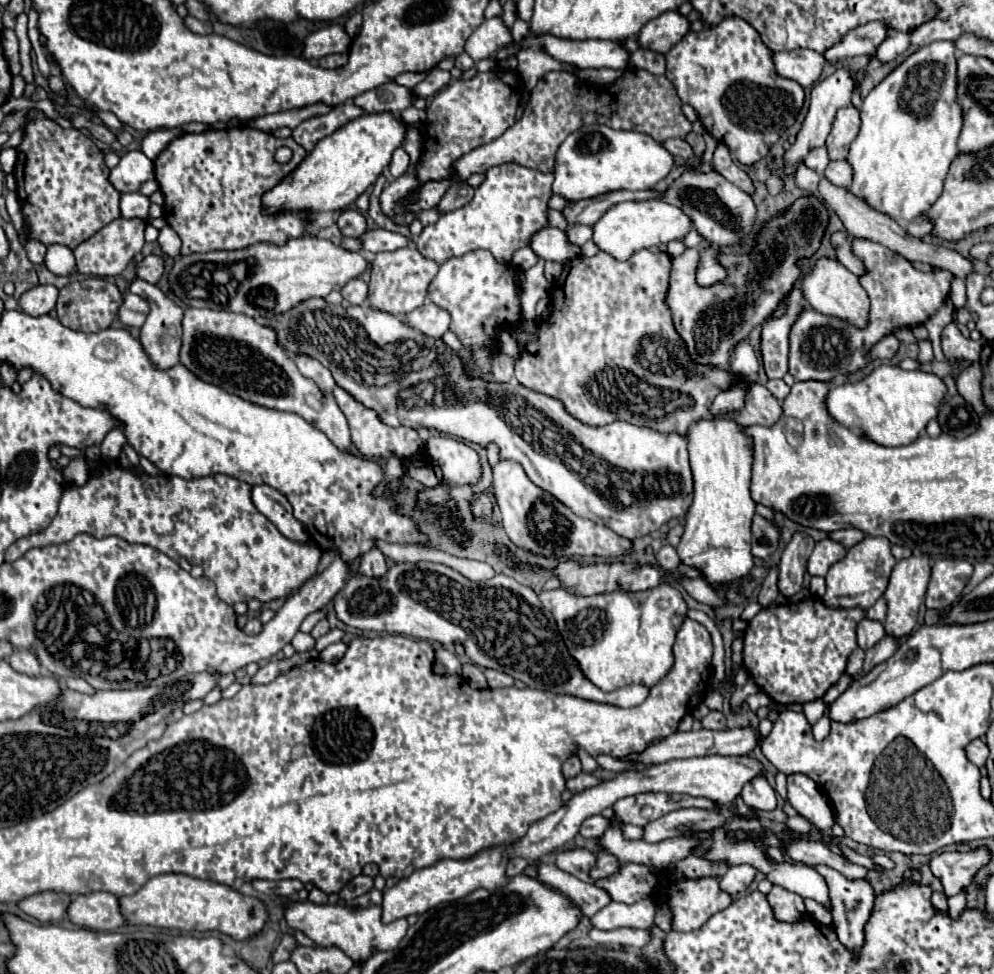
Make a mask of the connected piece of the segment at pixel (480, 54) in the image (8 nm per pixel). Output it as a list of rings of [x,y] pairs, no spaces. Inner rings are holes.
[[[492,18],[492,20],[484,20],[482,26],[474,30],[474,34],[468,38],[464,48],[466,54],[474,62],[478,62],[482,58],[496,54],[502,46],[510,44],[510,40],[512,40],[510,30],[502,24],[502,18]]]

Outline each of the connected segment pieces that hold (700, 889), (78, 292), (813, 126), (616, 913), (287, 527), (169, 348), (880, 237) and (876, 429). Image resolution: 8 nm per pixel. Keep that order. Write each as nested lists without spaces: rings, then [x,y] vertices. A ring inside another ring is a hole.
[[[664,870],[662,878],[666,878],[666,880],[662,880],[662,884],[660,884],[660,892],[666,900],[666,906],[672,912],[672,930],[678,930],[678,932],[698,930],[710,916],[714,916],[716,912],[720,912],[732,904],[732,896],[720,888],[718,878],[714,878],[714,876],[698,878],[698,880],[672,878],[672,874],[668,870]]]
[[[86,278],[86,280],[74,280],[68,286],[64,286],[60,290],[58,296],[58,304],[56,304],[56,312],[58,312],[58,320],[72,328],[72,330],[80,330],[80,332],[100,332],[110,328],[110,324],[116,320],[118,308],[122,304],[124,294],[116,288],[116,284],[104,280],[104,278]]]
[[[842,66],[838,68],[832,76],[820,80],[814,88],[812,88],[812,94],[810,94],[810,110],[808,110],[808,116],[802,124],[802,130],[798,132],[796,136],[796,142],[790,146],[790,150],[786,152],[786,172],[794,172],[796,170],[796,164],[802,162],[806,158],[806,154],[816,148],[816,146],[824,146],[826,142],[826,136],[830,134],[832,130],[832,122],[834,122],[834,116],[840,108],[846,108],[850,106],[852,102],[852,94],[858,90],[858,82],[854,78],[854,72],[848,68],[848,66]]]
[[[640,900],[636,904],[610,902],[590,918],[590,924],[598,930],[650,928],[654,924],[654,914],[656,906],[652,900]]]
[[[254,486],[252,488],[252,500],[256,508],[286,536],[298,542],[306,542],[308,534],[304,534],[304,526],[296,522],[292,516],[292,506],[288,506],[288,500],[278,492],[272,490],[272,486]]]
[[[136,278],[128,292],[142,296],[144,300],[148,300],[150,304],[150,314],[148,320],[144,322],[144,326],[140,328],[140,342],[144,346],[144,350],[148,350],[148,354],[152,354],[152,362],[156,362],[156,366],[176,366],[178,354],[180,354],[180,346],[182,346],[182,316],[184,316],[184,308],[180,304],[176,304],[174,300],[170,300],[158,286],[152,286],[140,278]]]
[[[826,176],[820,178],[820,184],[818,184],[818,192],[820,196],[828,202],[828,206],[840,216],[840,220],[844,222],[846,230],[850,234],[854,234],[856,238],[862,238],[862,240],[870,240],[870,242],[878,242],[898,254],[902,254],[906,260],[910,262],[926,262],[926,264],[932,264],[932,266],[938,266],[942,270],[950,270],[956,278],[962,278],[966,280],[968,274],[972,274],[974,270],[974,264],[970,258],[964,258],[960,256],[958,252],[954,250],[948,250],[948,248],[942,248],[942,246],[934,246],[934,244],[924,244],[922,240],[916,240],[916,238],[910,238],[906,234],[906,230],[894,220],[890,218],[888,214],[882,214],[878,210],[874,210],[872,206],[868,206],[866,200],[854,196],[846,186],[834,186],[832,182],[828,182]]]
[[[878,366],[858,382],[844,382],[830,388],[826,410],[830,418],[846,428],[862,430],[862,436],[880,446],[904,446],[914,442],[926,424],[936,418],[946,384],[922,370],[902,370],[898,366]]]

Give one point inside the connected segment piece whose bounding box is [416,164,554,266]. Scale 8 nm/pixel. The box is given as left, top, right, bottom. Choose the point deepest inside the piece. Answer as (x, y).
(511, 205)

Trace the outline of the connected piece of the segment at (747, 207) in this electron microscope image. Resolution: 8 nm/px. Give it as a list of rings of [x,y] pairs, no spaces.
[[[708,132],[703,134],[706,143],[706,154],[704,164],[700,164],[698,172],[684,172],[676,182],[668,186],[664,192],[666,202],[680,206],[694,222],[694,228],[716,248],[728,246],[732,242],[740,242],[744,236],[752,232],[752,224],[756,218],[756,206],[752,198],[742,192],[738,186],[728,182],[724,176],[714,172],[712,168],[712,152],[716,148],[716,140]]]

